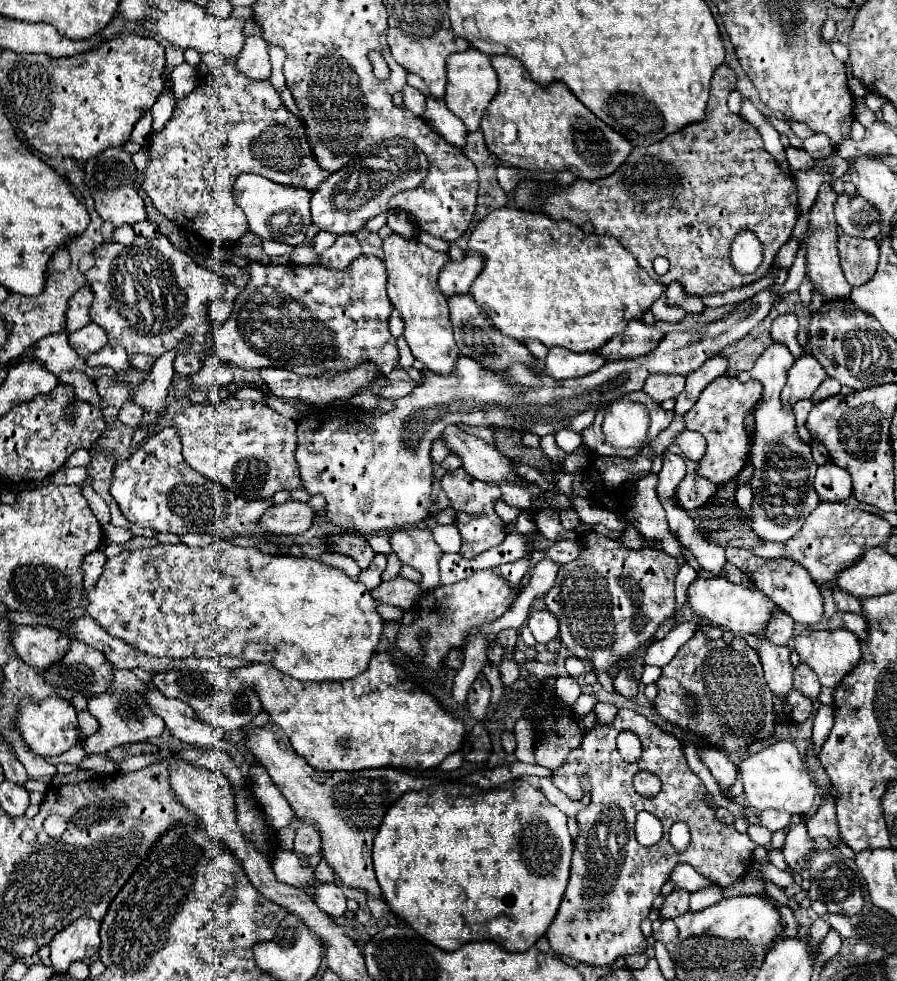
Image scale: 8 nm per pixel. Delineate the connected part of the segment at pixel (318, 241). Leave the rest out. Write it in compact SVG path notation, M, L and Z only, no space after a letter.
M318 232L318 236L314 238L312 248L314 248L318 254L322 254L326 248L330 248L330 246L334 244L334 240L336 240L336 234L332 234L332 232Z

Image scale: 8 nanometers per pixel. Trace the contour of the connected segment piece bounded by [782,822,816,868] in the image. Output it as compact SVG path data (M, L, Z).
M800 822L800 824L794 824L790 826L790 832L786 836L786 842L784 842L784 848L782 848L784 856L786 856L786 862L796 868L798 860L816 852L816 842L814 838L808 836L806 832L806 826Z

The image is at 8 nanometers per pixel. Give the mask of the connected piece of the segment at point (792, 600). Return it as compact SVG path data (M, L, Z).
M726 548L726 558L730 564L738 566L742 572L750 574L752 580L756 582L758 590L762 590L774 604L778 604L784 612L788 612L796 624L812 626L816 624L822 614L824 614L824 598L818 590L818 586L812 582L808 572L792 562L792 560L764 560L752 554L752 550L742 550L742 548Z

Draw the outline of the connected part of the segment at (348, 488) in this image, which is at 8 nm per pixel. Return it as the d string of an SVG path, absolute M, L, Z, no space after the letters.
M762 290L750 300L736 306L736 310L728 312L724 320L708 324L708 332L724 332L720 336L710 338L708 334L682 334L670 332L662 338L654 352L634 358L634 360L620 360L620 362L606 362L604 368L598 372L578 378L578 380L552 380L546 374L534 374L524 364L512 364L510 370L492 372L480 362L458 356L456 368L448 376L434 374L432 370L422 372L422 384L418 384L408 396L396 400L394 410L388 414L368 412L354 406L340 406L340 408L316 408L312 414L302 416L298 420L298 448L296 448L296 462L300 468L300 476L304 482L304 490L308 494L322 494L326 498L328 518L342 526L344 530L354 528L360 534L364 532L378 532L378 530L392 530L404 524L416 524L430 516L432 506L432 460L430 460L430 446L436 436L444 432L448 424L468 424L468 426L484 426L484 428L508 428L520 434L532 432L538 436L554 434L558 428L572 428L582 432L594 422L594 416L600 406L620 400L622 396L642 390L644 380L654 372L666 374L690 374L698 370L706 358L714 352L722 350L724 346L740 340L746 336L758 322L762 322L772 306L780 302L784 296L772 290Z

